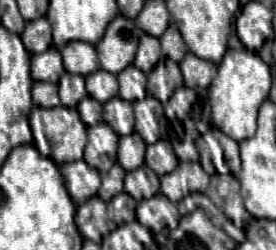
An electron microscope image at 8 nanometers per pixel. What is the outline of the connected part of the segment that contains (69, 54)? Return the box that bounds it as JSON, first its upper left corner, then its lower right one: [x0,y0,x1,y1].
[60,40,98,76]

